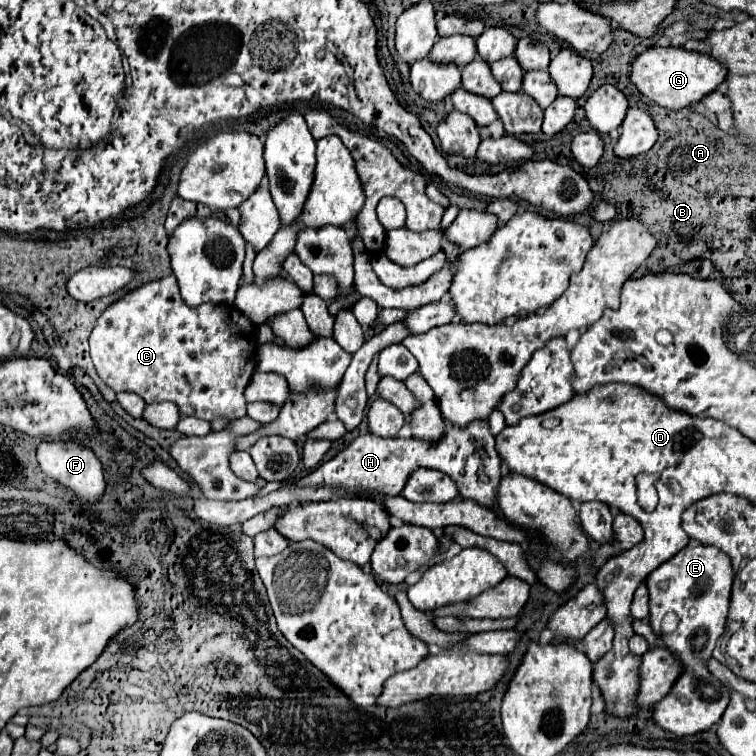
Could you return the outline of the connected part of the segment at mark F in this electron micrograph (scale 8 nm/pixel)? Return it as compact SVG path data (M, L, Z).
M59 439L59 441L41 441L37 447L37 461L39 467L45 475L51 479L59 481L61 485L69 487L75 491L75 495L87 503L99 499L105 491L105 481L103 481L103 467L97 455L77 439Z

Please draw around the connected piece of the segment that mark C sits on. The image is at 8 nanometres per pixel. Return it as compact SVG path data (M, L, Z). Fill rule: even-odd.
M169 275L169 277L161 277L161 279L155 279L155 281L149 281L133 291L129 291L127 295L123 295L121 299L117 299L115 303L111 303L103 313L101 317L95 321L95 327L93 327L93 333L89 337L89 345L91 345L91 359L93 359L93 365L97 369L97 375L115 391L131 391L131 393L137 393L139 397L143 397L145 403L155 403L155 401L171 401L179 407L179 413L181 415L193 415L193 417L199 417L199 419L205 419L205 421L213 421L215 417L227 417L227 419L241 419L245 417L245 387L257 367L257 325L251 323L245 315L241 315L241 311L233 309L233 307L225 307L225 305L213 305L213 303L203 303L199 307L189 307L183 303L181 295L179 295L179 287L177 287L177 279L175 275Z

